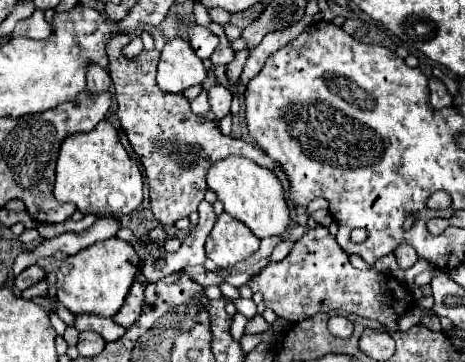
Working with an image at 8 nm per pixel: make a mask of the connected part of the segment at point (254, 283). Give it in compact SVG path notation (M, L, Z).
M322 225L310 229L302 239L294 243L286 259L264 267L256 277L248 281L248 285L254 293L264 295L264 303L268 309L292 323L310 319L322 311L344 309L368 319L376 319L388 331L398 331L400 315L406 313L414 303L408 287L398 279L384 275L374 267L352 267L348 253Z

